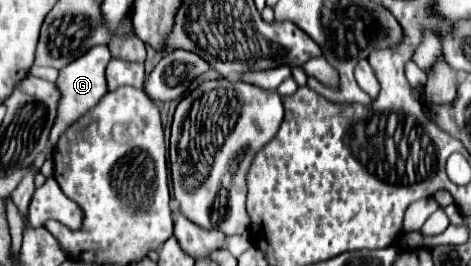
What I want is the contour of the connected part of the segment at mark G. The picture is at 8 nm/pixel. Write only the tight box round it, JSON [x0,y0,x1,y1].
[50,46,112,146]

